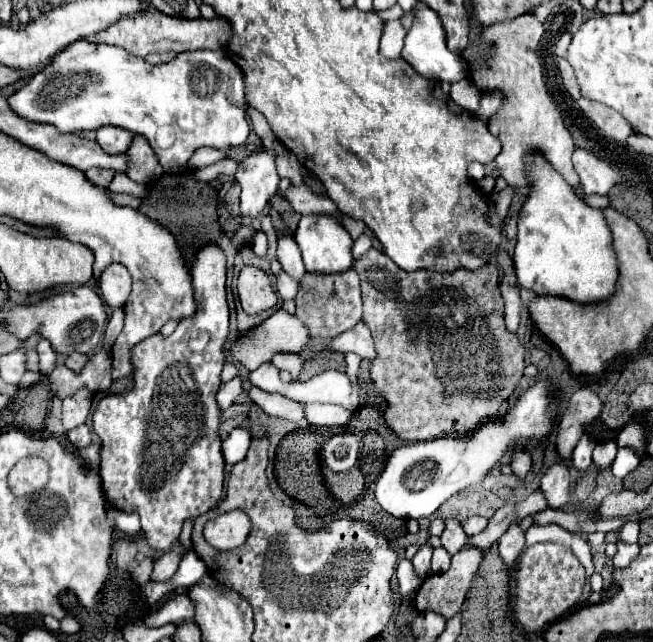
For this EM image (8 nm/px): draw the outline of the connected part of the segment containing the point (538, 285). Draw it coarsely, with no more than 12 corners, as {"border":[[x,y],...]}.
{"border":[[539,151],[519,211],[517,285],[593,303],[611,233]]}

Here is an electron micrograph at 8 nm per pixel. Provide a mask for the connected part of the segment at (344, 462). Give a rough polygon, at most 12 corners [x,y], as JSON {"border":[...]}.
{"border":[[344,430],[325,441],[321,459],[331,471],[355,466],[361,438]]}

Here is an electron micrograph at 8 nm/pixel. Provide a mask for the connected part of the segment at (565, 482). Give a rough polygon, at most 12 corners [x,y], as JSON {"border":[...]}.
{"border":[[555,461],[541,491],[551,509],[571,501],[569,461]]}

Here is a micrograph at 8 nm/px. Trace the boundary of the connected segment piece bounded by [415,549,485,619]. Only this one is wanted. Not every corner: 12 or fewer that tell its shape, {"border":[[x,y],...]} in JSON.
{"border":[[485,551],[453,555],[415,597],[419,611],[455,617]]}

